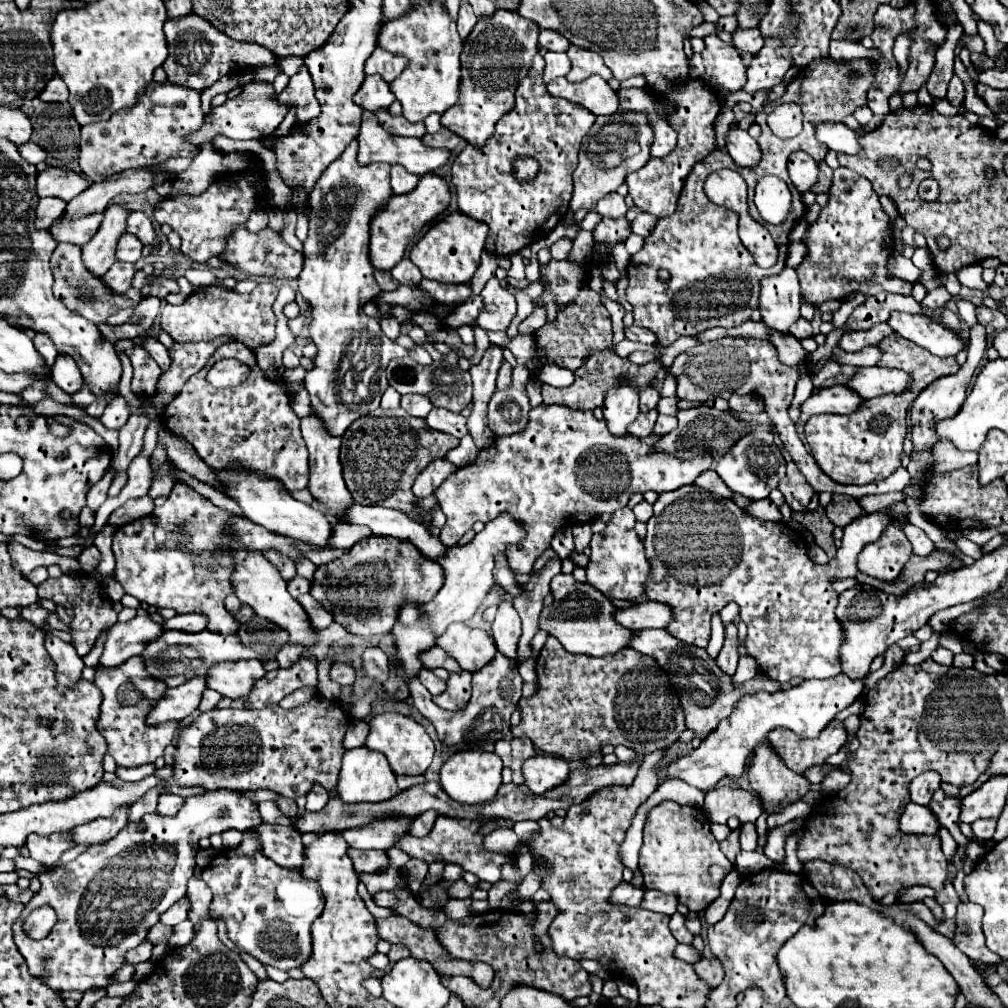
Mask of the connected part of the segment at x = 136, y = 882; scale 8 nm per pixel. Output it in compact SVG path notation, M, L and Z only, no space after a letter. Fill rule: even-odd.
M213 790L205 796L187 798L183 808L175 816L161 816L157 812L145 814L137 824L125 826L113 840L101 846L87 848L77 860L61 864L45 874L39 874L41 890L31 898L23 914L13 924L13 938L29 966L29 974L57 992L87 992L93 988L107 988L113 982L113 974L125 964L125 952L139 946L145 940L149 928L159 922L161 914L185 896L185 884L189 882L195 870L199 838L203 834L221 834L227 828L243 832L257 824L261 824L261 816L253 800L241 798L233 790ZM113 866L121 866L121 872L117 874ZM41 906L51 906L55 910L57 924L43 940L33 940L25 934L23 924L25 918Z

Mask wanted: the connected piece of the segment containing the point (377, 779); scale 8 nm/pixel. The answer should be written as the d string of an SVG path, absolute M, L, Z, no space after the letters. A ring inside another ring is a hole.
M361 746L361 748L347 750L343 754L339 780L337 780L337 786L335 786L337 798L345 800L347 804L383 802L383 800L393 798L397 792L399 792L399 788L397 788L397 782L395 782L395 774L389 768L389 762L385 760L385 756L381 752L375 752L375 750L369 750L369 748Z

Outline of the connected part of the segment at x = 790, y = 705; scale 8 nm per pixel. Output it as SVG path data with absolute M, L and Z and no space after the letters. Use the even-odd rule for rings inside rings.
M845 674L827 680L805 680L799 686L779 692L759 692L753 696L743 696L735 706L733 714L725 718L689 756L669 766L669 778L681 778L687 784L709 790L721 778L741 778L753 756L753 750L767 738L775 728L787 728L801 738L817 738L819 732L835 718L837 712L853 704L863 692L863 680L851 680Z

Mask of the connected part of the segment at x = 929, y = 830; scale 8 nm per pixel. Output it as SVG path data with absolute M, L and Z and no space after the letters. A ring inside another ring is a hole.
M909 802L899 818L899 828L903 834L937 834L937 822L927 806Z

